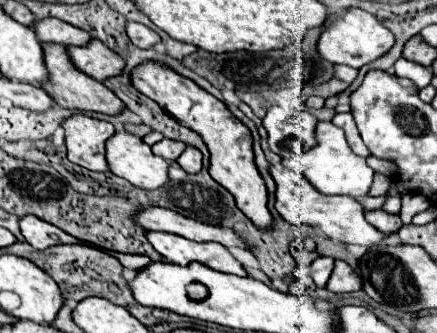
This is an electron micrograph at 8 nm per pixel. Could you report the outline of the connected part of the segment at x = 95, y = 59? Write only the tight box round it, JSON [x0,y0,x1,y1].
[66,38,124,80]

